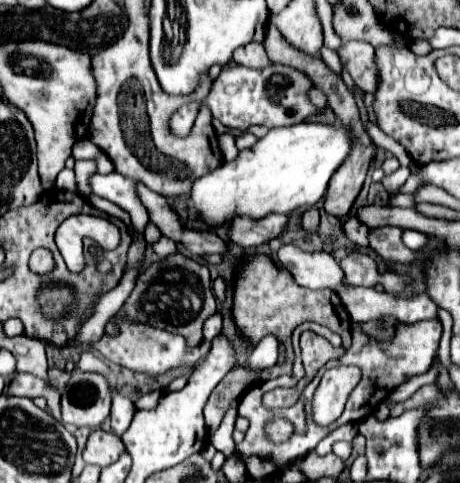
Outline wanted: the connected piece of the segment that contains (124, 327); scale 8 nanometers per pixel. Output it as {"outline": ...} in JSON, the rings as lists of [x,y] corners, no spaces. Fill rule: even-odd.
{"outline":[[[118,319],[118,328],[118,335],[104,335],[94,347],[108,361],[114,361],[118,365],[124,365],[136,371],[146,371],[148,375],[160,375],[174,367],[194,367],[211,349],[211,344],[207,340],[203,340],[194,349],[188,349],[186,341],[180,335],[152,327],[148,323],[134,323],[127,319]],[[134,335],[136,339],[132,339]]]}

